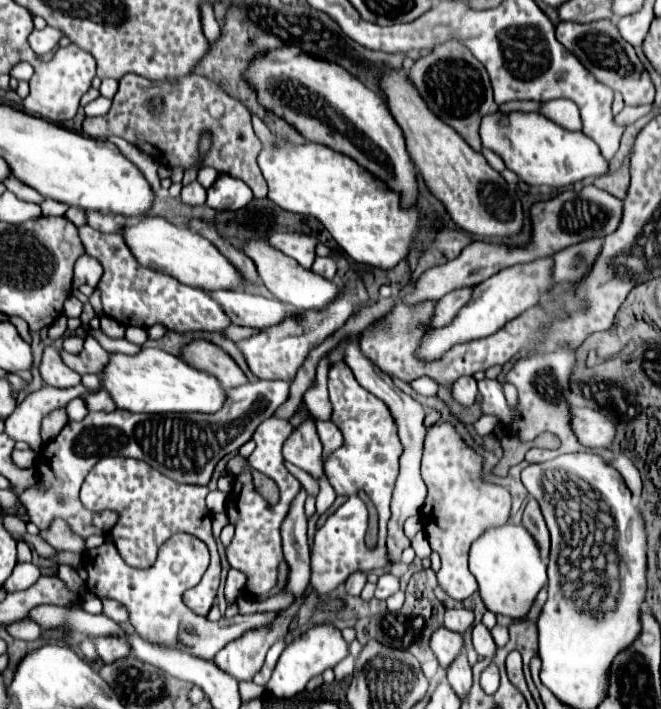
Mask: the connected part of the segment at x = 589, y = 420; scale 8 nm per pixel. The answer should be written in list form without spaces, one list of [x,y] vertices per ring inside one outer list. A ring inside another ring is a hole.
[[[571,408],[571,424],[579,442],[587,448],[611,448],[615,442],[615,424],[599,410]]]

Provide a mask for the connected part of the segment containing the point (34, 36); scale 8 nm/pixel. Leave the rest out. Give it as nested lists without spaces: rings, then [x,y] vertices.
[[[47,26],[43,30],[33,30],[31,36],[29,36],[29,44],[35,50],[35,54],[43,56],[43,54],[55,50],[61,38],[63,38],[63,32],[59,28],[49,28]]]

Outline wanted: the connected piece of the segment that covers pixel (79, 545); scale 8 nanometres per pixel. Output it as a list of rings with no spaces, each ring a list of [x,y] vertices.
[[[55,520],[49,530],[43,532],[43,538],[55,548],[55,550],[73,550],[73,552],[83,552],[85,550],[85,540],[75,536],[69,526],[63,520]]]

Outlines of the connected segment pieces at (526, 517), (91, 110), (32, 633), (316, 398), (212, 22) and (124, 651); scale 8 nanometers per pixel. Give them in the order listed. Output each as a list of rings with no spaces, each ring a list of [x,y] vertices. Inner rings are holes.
[[[531,498],[531,500],[527,502],[521,524],[523,524],[523,526],[531,532],[531,536],[537,540],[537,546],[541,548],[541,558],[543,558],[543,562],[549,560],[549,546],[551,546],[551,542],[549,542],[549,530],[547,530],[547,526],[545,526],[545,520],[543,520],[543,514],[541,514],[541,510],[539,510],[537,500]]]
[[[99,96],[97,100],[93,100],[93,102],[89,102],[89,104],[85,106],[85,114],[87,114],[87,116],[103,116],[103,114],[109,112],[109,108],[111,108],[111,100]]]
[[[19,620],[9,624],[7,632],[17,640],[37,640],[41,636],[41,626],[31,620]]]
[[[323,356],[319,362],[319,368],[317,368],[315,384],[303,396],[303,402],[307,404],[307,408],[315,420],[328,421],[331,417],[332,408],[328,397],[327,382],[327,366],[325,366],[325,356]]]
[[[209,4],[201,6],[201,22],[203,22],[203,34],[209,42],[217,42],[217,36],[221,36],[221,28],[213,16],[213,8]]]
[[[97,638],[95,640],[95,648],[97,648],[97,654],[99,658],[109,664],[109,662],[115,662],[119,658],[125,658],[131,654],[129,646],[125,644],[125,640],[119,640],[119,638]]]

